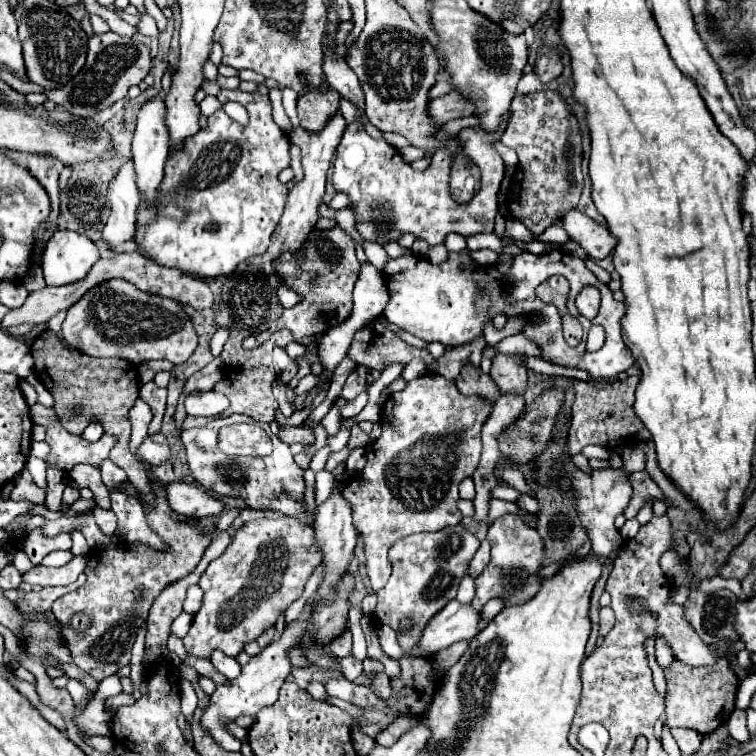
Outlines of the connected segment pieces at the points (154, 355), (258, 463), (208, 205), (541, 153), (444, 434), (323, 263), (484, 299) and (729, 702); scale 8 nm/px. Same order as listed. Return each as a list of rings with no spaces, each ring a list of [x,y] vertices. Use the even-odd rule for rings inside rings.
[[[122,279],[96,285],[76,301],[62,323],[64,339],[90,357],[120,357],[134,365],[150,359],[184,363],[198,347],[198,335],[182,305],[152,293],[144,293]]]
[[[232,415],[228,419],[214,419],[212,423],[204,425],[204,427],[196,427],[196,429],[188,429],[188,431],[180,433],[184,451],[186,451],[188,469],[190,469],[190,475],[194,477],[194,481],[202,489],[206,489],[214,495],[240,497],[252,509],[280,511],[284,515],[298,517],[302,523],[312,525],[312,521],[308,521],[304,509],[300,507],[300,499],[304,493],[304,479],[302,479],[304,471],[294,463],[290,447],[284,445],[282,441],[278,441],[276,435],[270,437],[274,443],[274,451],[268,457],[230,457],[230,455],[222,453],[222,449],[218,447],[218,431],[222,425],[236,425],[236,423],[260,425],[268,435],[272,431],[270,423],[258,423],[246,415]]]
[[[220,89],[216,97],[220,103],[226,101],[242,103],[248,111],[248,119],[250,119],[248,125],[242,127],[240,123],[230,119],[220,107],[216,113],[208,117],[208,125],[204,129],[200,129],[192,137],[186,137],[186,141],[180,147],[170,149],[170,155],[166,159],[164,179],[154,199],[156,203],[148,203],[146,199],[140,199],[138,229],[134,233],[134,243],[138,245],[144,257],[150,257],[150,261],[158,265],[182,269],[184,273],[196,275],[200,279],[230,275],[242,261],[254,255],[262,255],[268,249],[270,235],[276,229],[288,199],[288,187],[280,183],[278,173],[290,167],[290,153],[288,153],[290,139],[274,123],[268,95],[246,93],[242,89],[236,91]]]
[[[546,89],[528,95],[516,95],[510,105],[510,121],[500,141],[518,153],[518,167],[510,181],[506,199],[514,219],[524,223],[536,237],[556,223],[562,213],[578,205],[582,177],[582,137],[576,119],[558,91]]]
[[[424,375],[408,381],[406,389],[392,393],[382,405],[382,435],[374,443],[366,445],[366,467],[364,471],[352,473],[342,489],[342,497],[350,501],[352,519],[356,531],[364,539],[366,555],[366,575],[374,591],[380,591],[390,577],[388,549],[396,539],[402,539],[420,531],[440,531],[448,525],[458,525],[462,513],[458,511],[458,485],[464,477],[472,475],[480,461],[480,431],[490,413],[488,401],[480,397],[462,397],[454,381],[444,379],[442,375]]]
[[[332,227],[328,231],[322,229],[312,229],[310,237],[304,241],[304,251],[302,253],[282,253],[282,259],[274,261],[276,275],[282,277],[282,283],[292,289],[296,295],[300,295],[300,303],[296,303],[292,309],[284,309],[282,317],[274,321],[274,325],[256,337],[246,337],[242,341],[244,349],[252,349],[256,343],[264,343],[274,331],[288,327],[294,335],[296,341],[302,341],[306,337],[318,337],[326,331],[326,321],[328,315],[340,311],[340,323],[346,321],[352,313],[352,289],[358,279],[358,269],[360,263],[354,253],[354,241],[352,237],[340,229]]]
[[[464,249],[460,253],[450,253],[444,263],[430,263],[422,255],[414,255],[406,251],[396,259],[388,259],[384,265],[384,279],[388,287],[388,303],[384,309],[384,317],[390,323],[396,323],[410,331],[412,335],[424,341],[438,341],[442,345],[466,345],[466,341],[474,341],[474,337],[484,335],[484,327],[496,315],[506,315],[508,319],[522,319],[524,329],[522,335],[534,341],[540,347],[540,357],[564,365],[576,367],[590,373],[594,379],[612,379],[618,373],[626,371],[634,365],[634,357],[630,349],[622,341],[620,333],[620,317],[624,315],[624,303],[612,297],[612,291],[606,283],[602,283],[580,257],[568,251],[552,251],[544,255],[534,255],[522,249],[520,255],[512,257],[512,263],[498,263],[494,267],[480,267],[470,257],[470,251]],[[464,265],[464,269],[462,269]],[[550,275],[564,275],[570,283],[570,293],[566,297],[568,311],[582,323],[584,339],[578,347],[570,347],[562,337],[562,323],[556,307],[552,303],[544,303],[534,295],[534,289],[548,279]],[[584,285],[594,285],[600,289],[602,305],[600,313],[594,319],[586,319],[576,309],[576,295]],[[592,325],[602,325],[606,331],[604,347],[590,353],[586,351],[586,333]]]
[[[726,653],[714,667],[688,667],[674,661],[670,669],[664,671],[664,675],[668,683],[668,695],[666,695],[668,727],[690,727],[706,735],[730,719],[734,711],[734,701],[736,701],[738,677],[728,667]]]

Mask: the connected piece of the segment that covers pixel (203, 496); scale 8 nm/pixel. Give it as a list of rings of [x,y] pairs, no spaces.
[[[166,483],[166,499],[170,509],[176,513],[182,513],[186,517],[198,519],[204,515],[218,515],[224,511],[224,505],[216,501],[212,495],[206,491],[188,485],[188,483]]]

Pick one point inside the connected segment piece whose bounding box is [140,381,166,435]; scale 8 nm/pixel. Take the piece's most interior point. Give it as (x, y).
(155, 396)

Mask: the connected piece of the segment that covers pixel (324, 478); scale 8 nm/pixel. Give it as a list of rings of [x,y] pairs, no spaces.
[[[323,469],[315,473],[315,489],[317,490],[315,502],[317,506],[327,500],[332,491],[333,485],[334,475],[332,472]]]

